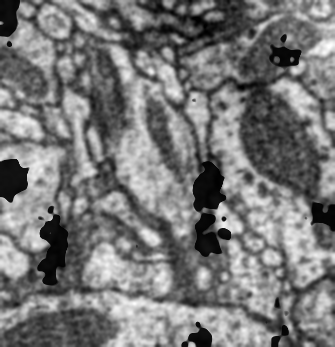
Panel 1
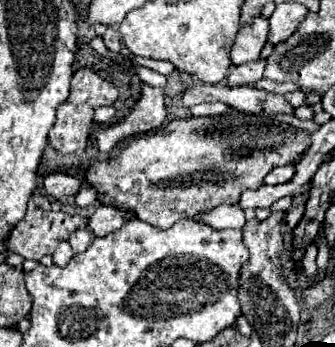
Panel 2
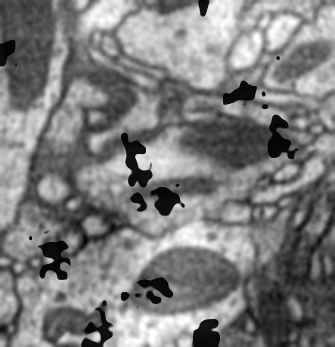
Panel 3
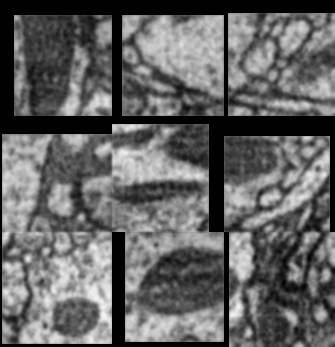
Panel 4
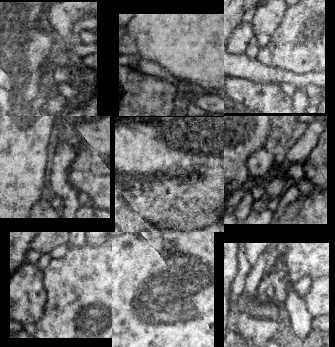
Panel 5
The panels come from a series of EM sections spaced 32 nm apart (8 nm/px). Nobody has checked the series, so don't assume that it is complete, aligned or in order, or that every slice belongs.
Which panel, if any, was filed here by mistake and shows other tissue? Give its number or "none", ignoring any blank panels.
none

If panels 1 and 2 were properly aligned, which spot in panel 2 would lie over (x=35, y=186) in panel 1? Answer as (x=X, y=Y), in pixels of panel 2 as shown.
(x=185, y=41)

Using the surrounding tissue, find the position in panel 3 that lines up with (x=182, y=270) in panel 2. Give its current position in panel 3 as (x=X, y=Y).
(x=187, y=264)

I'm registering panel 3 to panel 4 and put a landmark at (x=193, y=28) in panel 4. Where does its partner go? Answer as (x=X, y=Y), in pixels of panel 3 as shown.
(x=175, y=19)

